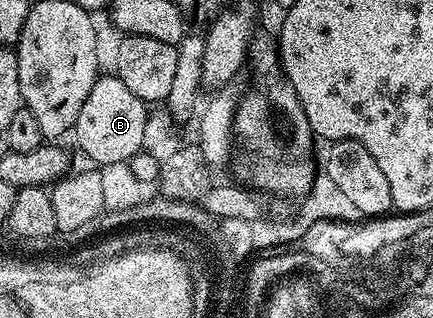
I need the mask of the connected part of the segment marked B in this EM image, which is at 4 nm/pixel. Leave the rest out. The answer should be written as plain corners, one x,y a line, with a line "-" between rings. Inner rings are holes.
100,75
76,119
73,131
80,150
97,166
128,162
143,150
149,110
145,102
132,94
116,75

